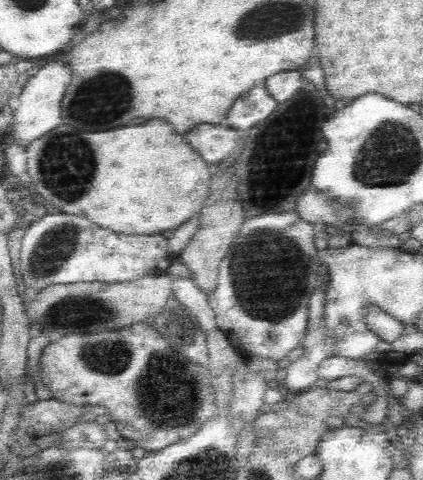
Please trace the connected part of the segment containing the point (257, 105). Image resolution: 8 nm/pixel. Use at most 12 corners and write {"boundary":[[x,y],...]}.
{"boundary":[[265,82],[237,98],[223,124],[253,128],[277,108]]}

